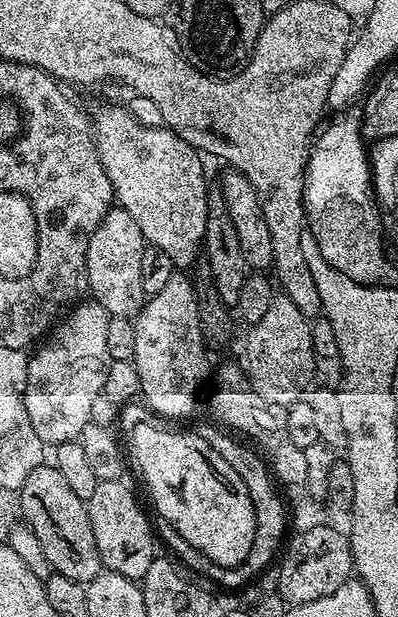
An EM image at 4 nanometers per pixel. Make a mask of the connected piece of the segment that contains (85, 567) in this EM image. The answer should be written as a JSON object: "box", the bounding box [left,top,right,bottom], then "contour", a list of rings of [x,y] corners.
{"box":[19,462,103,585],"contour":[[[43,462],[31,470],[19,490],[19,512],[25,515],[24,523],[38,538],[53,572],[86,585],[103,571],[99,546],[95,546],[95,530],[91,530],[89,505],[72,492],[52,463]]]}

